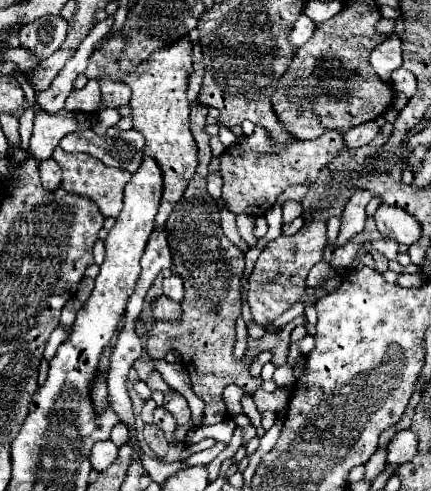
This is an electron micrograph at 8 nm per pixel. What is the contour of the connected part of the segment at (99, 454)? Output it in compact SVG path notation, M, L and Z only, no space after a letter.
M98 441L94 443L92 451L90 451L90 463L92 463L92 469L96 473L102 473L106 471L114 459L118 455L118 447L112 443L112 441Z

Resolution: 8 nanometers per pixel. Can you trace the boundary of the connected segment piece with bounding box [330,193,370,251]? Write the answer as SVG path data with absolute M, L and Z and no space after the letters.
M354 193L354 197L350 197L350 201L344 207L342 213L342 225L340 225L340 233L336 243L330 245L332 251L344 247L354 235L358 235L364 229L364 221L366 221L366 205L370 201L370 193Z

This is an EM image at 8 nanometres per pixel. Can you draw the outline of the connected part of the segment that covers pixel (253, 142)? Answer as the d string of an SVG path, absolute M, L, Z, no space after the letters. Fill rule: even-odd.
M256 129L250 137L244 137L242 141L234 143L230 149L224 151L222 197L226 201L226 209L234 215L244 213L252 217L264 217L286 187L298 183L314 183L318 173L326 167L326 163L336 157L342 147L342 133L330 131L312 141L294 141L290 149L274 151L270 149L270 137L266 137L266 131Z

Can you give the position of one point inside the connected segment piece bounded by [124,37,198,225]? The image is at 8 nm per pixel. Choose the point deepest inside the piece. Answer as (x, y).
(158, 102)

